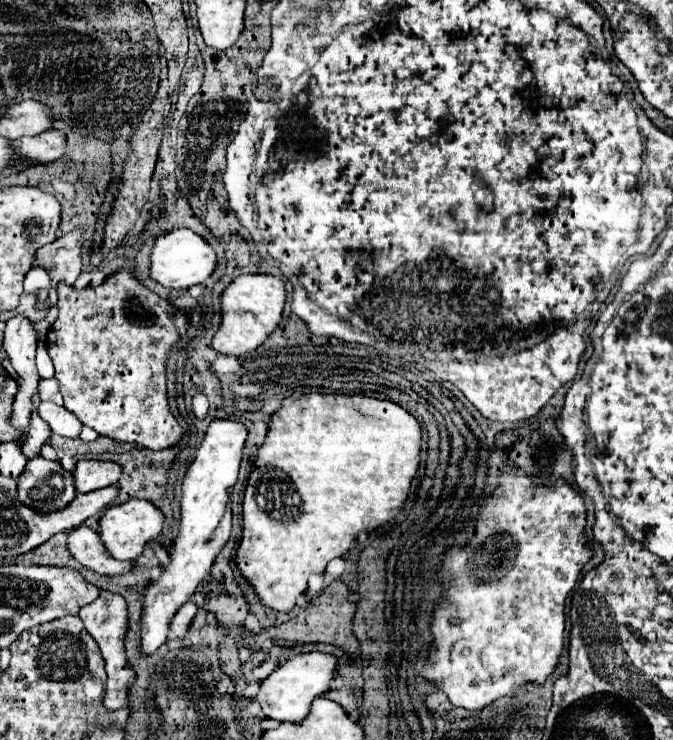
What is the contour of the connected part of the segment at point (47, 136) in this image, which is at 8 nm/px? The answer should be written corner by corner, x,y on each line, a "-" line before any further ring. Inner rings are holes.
48,130
40,136
20,138
14,140
14,144
20,148
20,154
24,154
34,164
54,162
66,152
66,136
60,130

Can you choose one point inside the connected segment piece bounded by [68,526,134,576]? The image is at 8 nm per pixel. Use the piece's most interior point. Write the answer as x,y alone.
84,544

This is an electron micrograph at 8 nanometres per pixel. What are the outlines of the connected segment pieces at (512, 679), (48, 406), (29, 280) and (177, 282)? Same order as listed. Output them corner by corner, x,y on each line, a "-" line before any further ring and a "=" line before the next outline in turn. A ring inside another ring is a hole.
516,470
516,472
506,472
504,476
500,476
498,484
500,484
500,488
494,492
494,500
478,516
476,536
470,540
470,544
466,548
452,548
442,566
448,586
444,586
444,598
440,600
440,604
434,610
434,626
432,626
432,632
436,636
434,650
432,650
428,666
422,670
422,676
428,678
430,682
436,682
448,694
448,698
454,706
468,708
468,710
482,710
484,706
488,706
490,702
494,702
500,696
514,696
514,688
522,686
524,682
542,684
554,672
554,666
556,666
558,656
564,646
564,600
566,600
568,592
574,588
582,566
592,556
592,552
584,546
586,538
582,534
586,508
584,508
582,498
572,490
572,486
568,482
556,480
554,484
544,486
538,480
532,480
524,472
=
42,402
40,404
40,416
48,422
52,432
66,436
66,438
78,438
80,436
80,430
82,430
80,420
64,406
58,406
54,402
=
32,266
32,270
24,278
24,292
26,294
38,294
40,290
48,290
50,294
56,292
52,288
52,280
50,280
48,270
44,266
=
188,228
172,230
168,234
162,234
154,242
152,250
152,278
158,280
166,288
190,288
194,284
206,282
218,264
218,256
214,248
198,234
194,234

